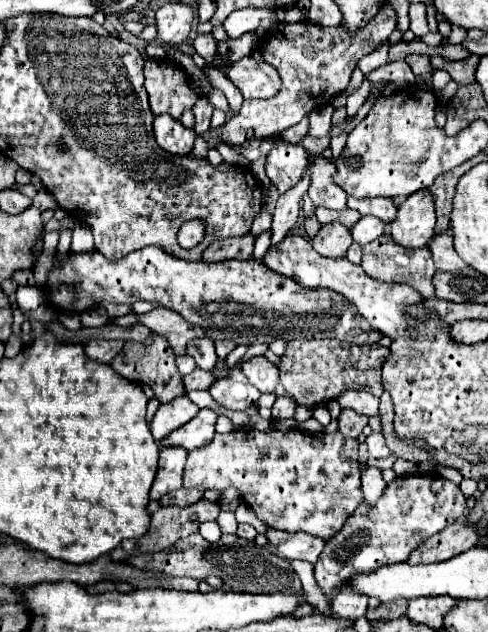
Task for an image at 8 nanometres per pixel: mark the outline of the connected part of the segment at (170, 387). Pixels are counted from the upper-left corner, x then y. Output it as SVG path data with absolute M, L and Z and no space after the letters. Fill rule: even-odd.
M150 333L152 337L152 343L150 345L144 345L144 343L136 343L136 341L126 341L124 345L124 353L120 353L112 363L110 367L122 375L124 379L130 379L134 383L146 383L152 387L154 395L160 399L160 403L168 403L172 401L174 397L178 395L184 395L186 389L182 385L182 377L176 369L176 363L174 363L174 351L170 349L170 345L166 343L164 337L160 337L158 333Z

